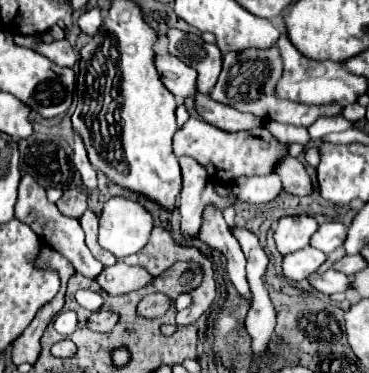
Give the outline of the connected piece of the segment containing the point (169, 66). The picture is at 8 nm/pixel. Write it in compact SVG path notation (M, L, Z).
M164 54L162 56L156 56L156 66L158 66L158 74L164 82L164 86L178 98L178 100L184 100L184 98L194 98L198 94L198 88L196 88L196 72L194 68L186 66L182 60L170 56L170 54Z

